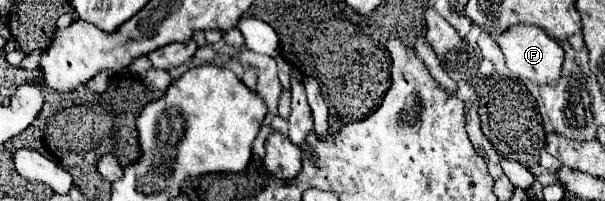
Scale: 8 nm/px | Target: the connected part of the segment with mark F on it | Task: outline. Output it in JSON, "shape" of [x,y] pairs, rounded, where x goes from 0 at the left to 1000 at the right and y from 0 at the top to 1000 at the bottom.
{"shape":[[[850,124],[836,144],[830,174],[823,174],[823,224],[836,284],[840,343],[856,373],[860,393],[876,393],[889,423],[906,423],[919,413],[926,383],[929,303],[932,303],[932,254],[922,224],[922,204],[909,194],[909,174],[899,144],[876,134],[876,124]]]}

